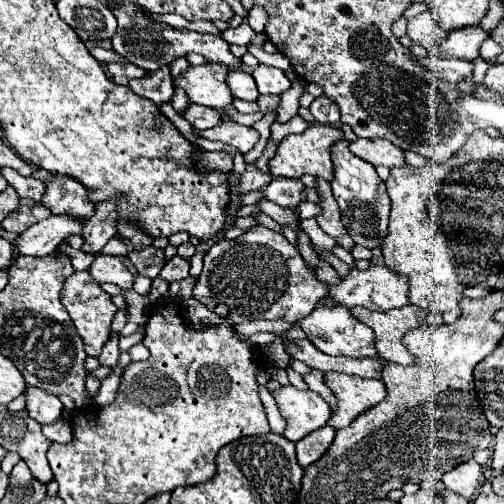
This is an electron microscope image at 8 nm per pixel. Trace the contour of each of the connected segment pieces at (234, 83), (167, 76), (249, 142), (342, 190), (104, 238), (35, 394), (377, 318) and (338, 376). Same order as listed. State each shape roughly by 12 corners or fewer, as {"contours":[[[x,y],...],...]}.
{"contours":[[[243,69],[227,73],[233,97],[257,101],[255,79]],[[170,68],[131,79],[129,89],[155,105],[171,101]],[[231,119],[199,131],[199,137],[227,143],[241,153],[259,141],[253,127]],[[331,145],[331,187],[357,245],[381,247],[391,201],[371,163]],[[115,201],[83,225],[83,253],[97,255],[117,235]],[[35,387],[25,389],[25,409],[39,421],[61,419],[57,395]],[[415,305],[385,313],[355,307],[351,315],[373,329],[381,359],[415,363],[401,337],[427,321]],[[343,373],[323,379],[337,399],[327,421],[347,427],[363,411],[383,401],[381,379]]]}

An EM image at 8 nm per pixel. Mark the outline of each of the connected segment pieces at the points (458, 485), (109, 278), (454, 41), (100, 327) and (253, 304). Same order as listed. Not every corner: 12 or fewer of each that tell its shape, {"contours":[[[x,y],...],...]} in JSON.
{"contours":[[[477,461],[443,475],[447,489],[471,499],[483,467]],[[97,255],[89,273],[97,283],[133,289],[135,275],[115,255]],[[481,25],[455,29],[437,51],[441,59],[473,61],[489,33]],[[87,271],[67,277],[61,303],[85,353],[99,357],[117,307]],[[263,225],[217,241],[193,297],[233,325],[299,323],[327,295]]]}

